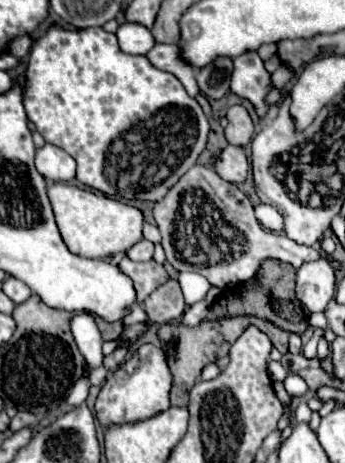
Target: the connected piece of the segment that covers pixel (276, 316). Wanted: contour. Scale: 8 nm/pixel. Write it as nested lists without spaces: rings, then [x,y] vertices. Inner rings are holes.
[[[267,259],[259,267],[257,275],[261,279],[261,287],[259,289],[253,285],[253,281],[249,281],[249,283],[245,283],[243,297],[237,297],[235,291],[229,291],[223,297],[223,303],[213,303],[211,305],[209,319],[223,319],[223,317],[237,317],[237,315],[255,315],[255,317],[261,317],[265,321],[271,321],[273,325],[277,325],[279,329],[283,329],[287,333],[301,335],[303,331],[307,331],[309,329],[307,313],[303,311],[301,303],[291,297],[289,283],[283,279],[285,277],[285,263],[281,263],[277,259]]]

